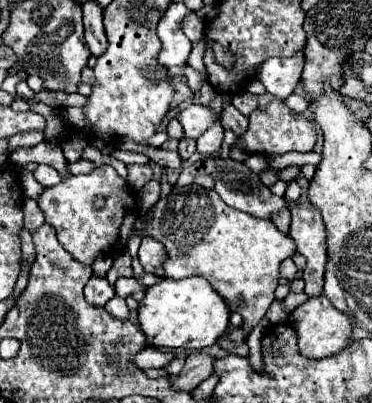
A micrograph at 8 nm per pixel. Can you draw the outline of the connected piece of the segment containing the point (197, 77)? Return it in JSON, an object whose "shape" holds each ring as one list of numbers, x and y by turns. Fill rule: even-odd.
{"shape":[[187,66,187,68,185,68,185,76,187,76,187,80,189,80,189,88,191,88,192,94,195,94,195,92,197,92,205,82,207,82,205,74,203,74,203,72,193,70,191,66]]}

